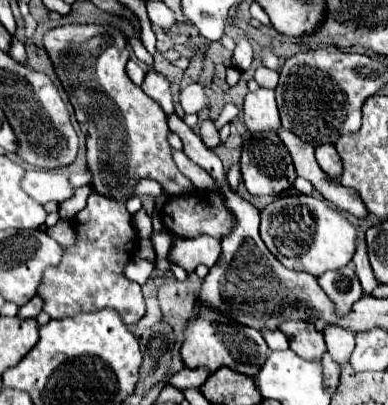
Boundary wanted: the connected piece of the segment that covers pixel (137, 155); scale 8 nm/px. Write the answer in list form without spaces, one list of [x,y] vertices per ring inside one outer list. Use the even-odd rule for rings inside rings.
[[[61,25],[43,35],[43,47],[53,63],[57,79],[69,95],[69,101],[75,109],[75,119],[87,137],[87,169],[93,175],[91,187],[95,189],[95,193],[113,201],[127,201],[129,197],[133,197],[133,189],[139,179],[159,181],[167,195],[181,195],[193,189],[193,183],[183,173],[179,173],[177,165],[173,163],[173,149],[167,141],[167,115],[163,113],[161,105],[145,95],[143,89],[137,87],[125,73],[129,51],[125,49],[125,35],[119,29],[113,29],[111,25]]]

